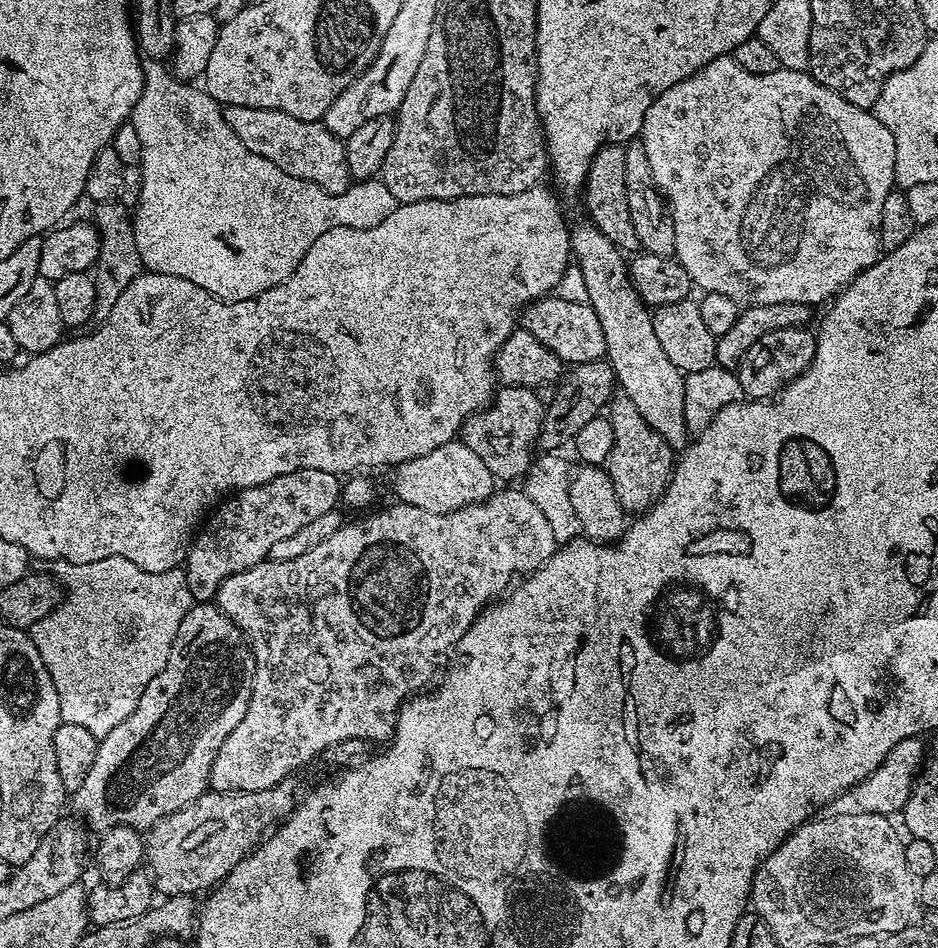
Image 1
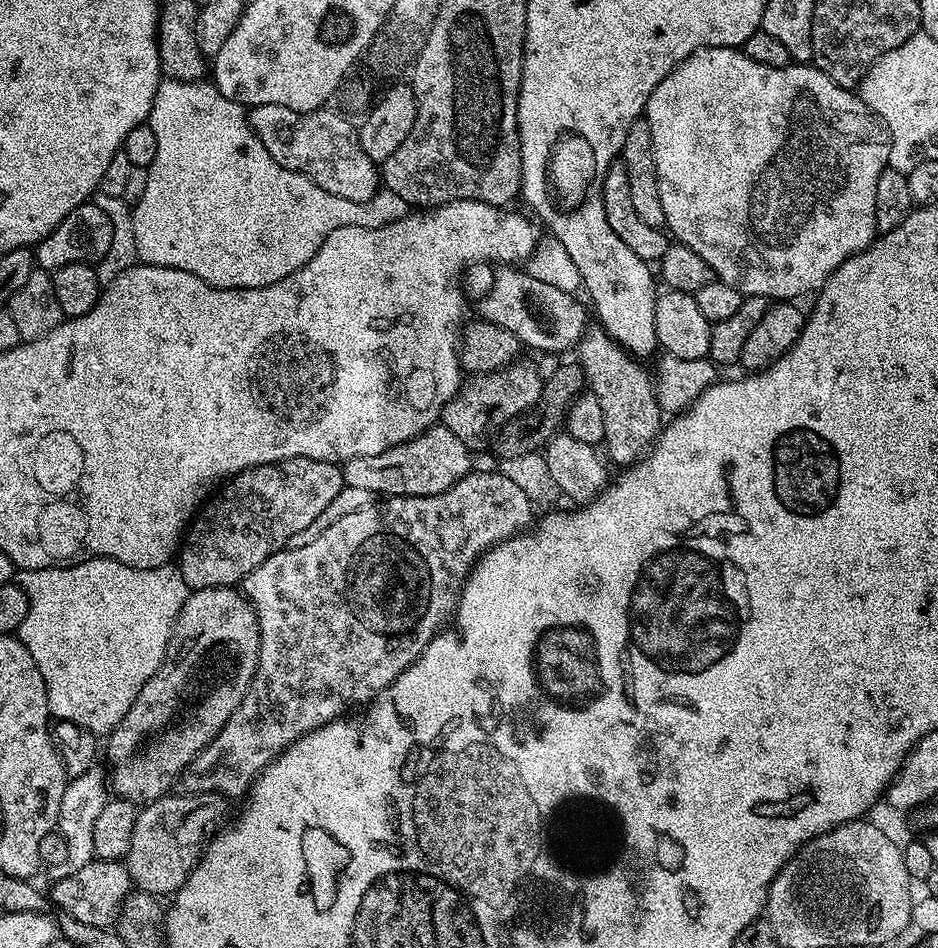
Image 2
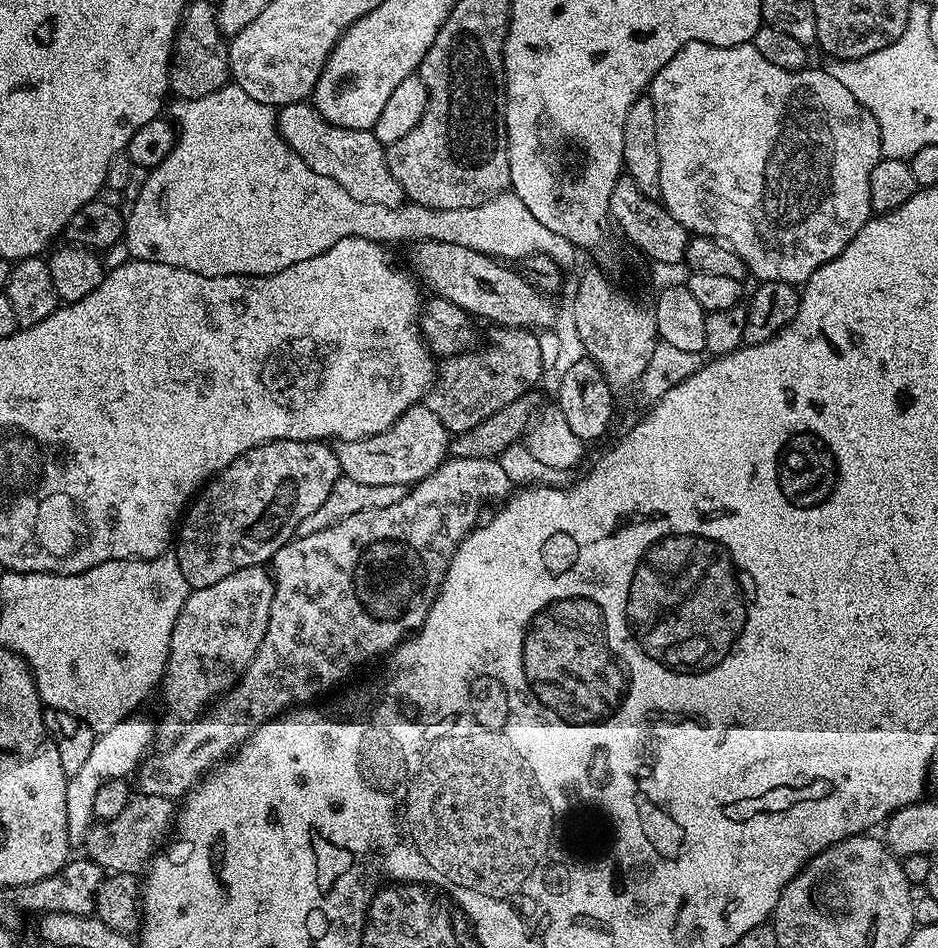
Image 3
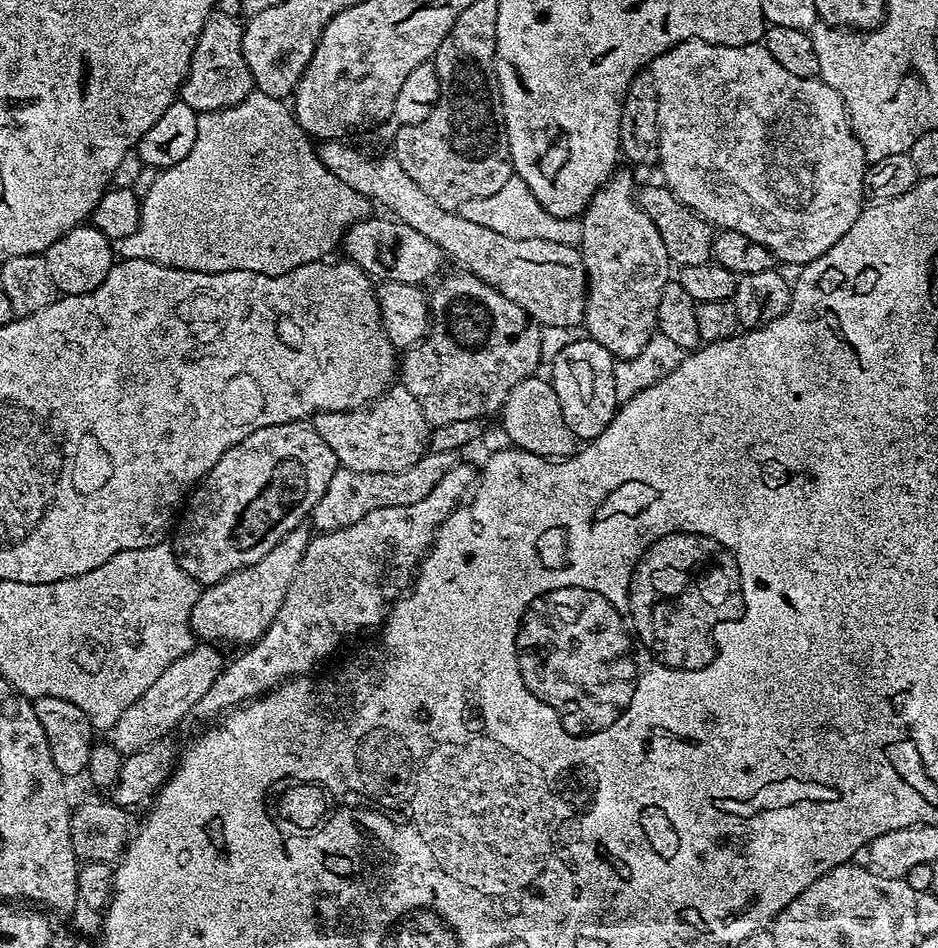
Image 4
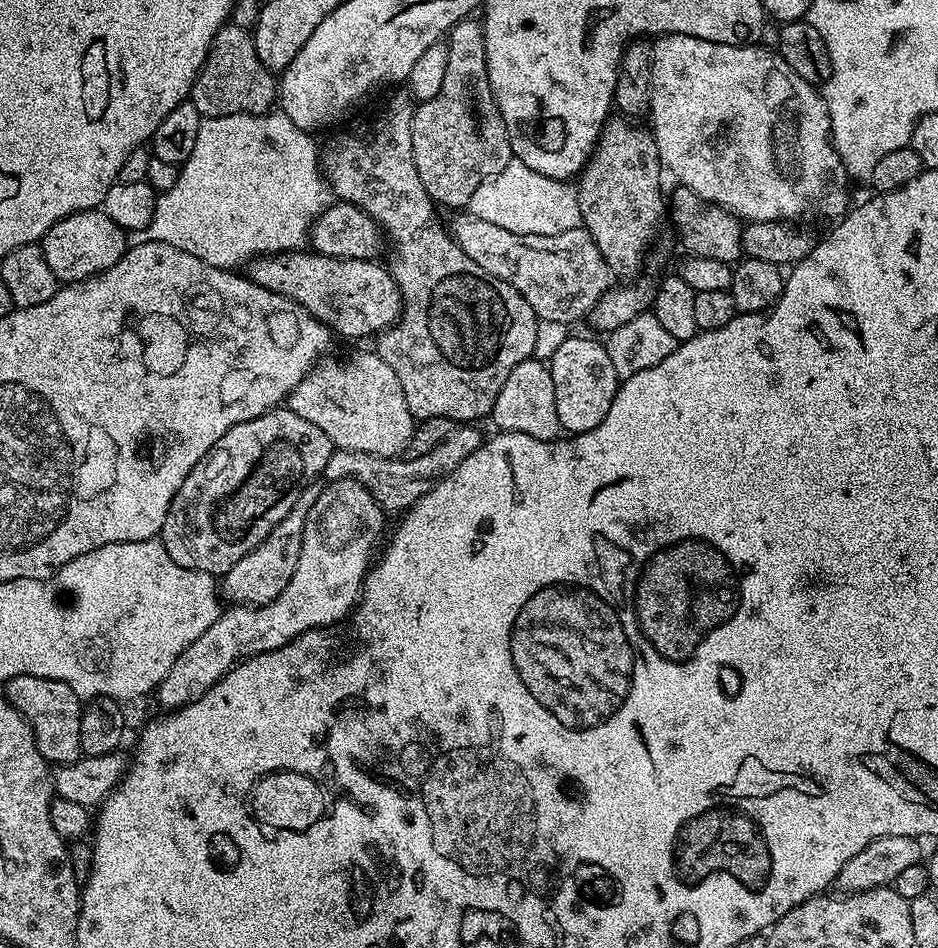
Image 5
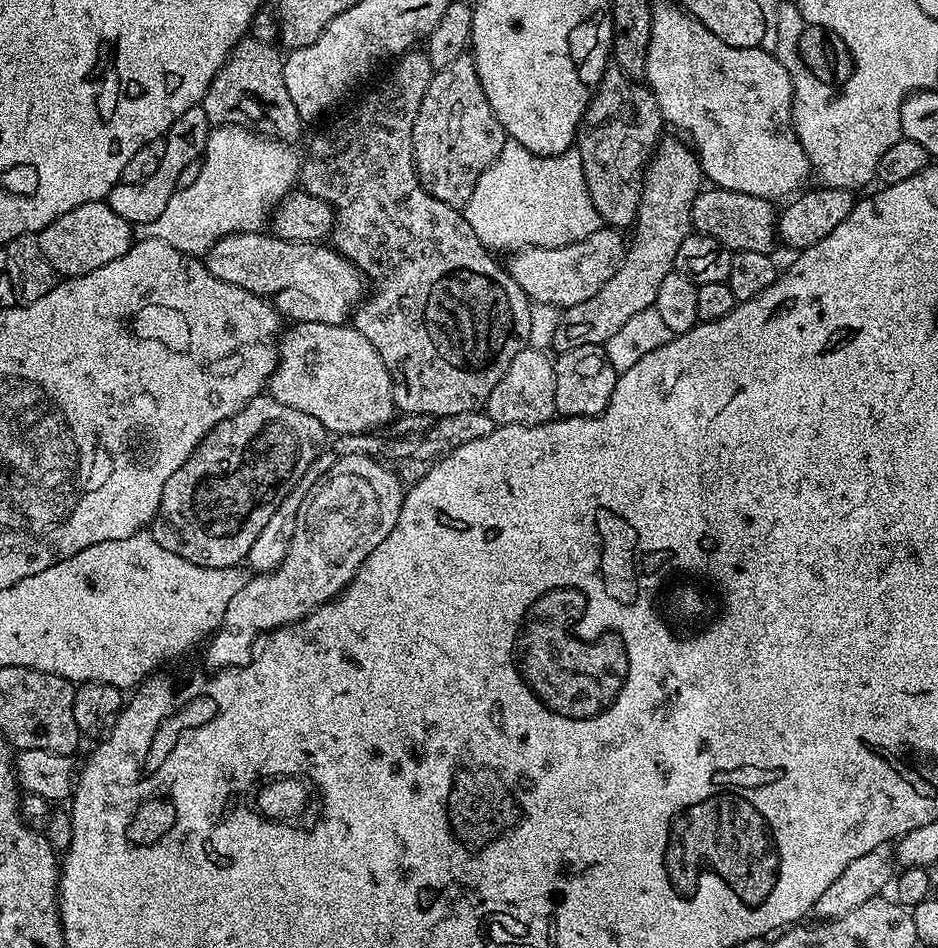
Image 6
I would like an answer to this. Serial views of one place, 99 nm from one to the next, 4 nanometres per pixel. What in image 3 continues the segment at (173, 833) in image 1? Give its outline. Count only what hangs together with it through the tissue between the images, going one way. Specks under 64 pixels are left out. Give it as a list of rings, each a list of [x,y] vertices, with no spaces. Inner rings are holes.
[[[135,795],[118,818],[95,823],[89,828],[85,855],[107,873],[139,875],[167,841],[175,825],[175,813],[175,801],[158,795]]]

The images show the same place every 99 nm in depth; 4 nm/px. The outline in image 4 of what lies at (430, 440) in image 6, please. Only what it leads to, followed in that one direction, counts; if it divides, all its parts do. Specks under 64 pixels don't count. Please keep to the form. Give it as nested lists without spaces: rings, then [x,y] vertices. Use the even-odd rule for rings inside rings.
[[[429,450],[422,458],[418,458],[418,462],[397,472],[351,472],[346,467],[337,467],[334,478],[330,478],[330,486],[326,486],[326,494],[322,494],[322,498],[312,507],[311,527],[316,527],[317,533],[337,532],[340,528],[358,522],[358,518],[370,514],[370,510],[382,510],[386,506],[410,506],[410,502],[419,502],[426,498],[426,494],[430,494],[430,490],[434,490],[446,470],[450,470],[457,462],[455,452]]]

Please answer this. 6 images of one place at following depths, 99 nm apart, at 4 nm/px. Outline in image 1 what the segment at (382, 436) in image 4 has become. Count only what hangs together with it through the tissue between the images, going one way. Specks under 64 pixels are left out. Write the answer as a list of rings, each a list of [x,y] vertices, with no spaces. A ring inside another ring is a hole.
[[[460,438],[438,446],[438,450],[430,450],[430,454],[422,454],[422,458],[397,464],[391,472],[392,488],[399,503],[418,506],[418,510],[431,510],[434,514],[446,514],[467,504],[477,504],[494,491],[494,477],[486,470],[486,462],[482,462]]]

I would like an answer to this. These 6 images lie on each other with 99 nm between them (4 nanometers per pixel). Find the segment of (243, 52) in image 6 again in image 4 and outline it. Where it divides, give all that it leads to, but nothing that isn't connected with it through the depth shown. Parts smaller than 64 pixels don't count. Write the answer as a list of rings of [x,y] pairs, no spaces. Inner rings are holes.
[[[214,10],[206,18],[178,93],[178,98],[197,114],[240,104],[254,91],[250,66],[246,66],[246,58],[242,54],[243,37],[244,29],[237,17]]]

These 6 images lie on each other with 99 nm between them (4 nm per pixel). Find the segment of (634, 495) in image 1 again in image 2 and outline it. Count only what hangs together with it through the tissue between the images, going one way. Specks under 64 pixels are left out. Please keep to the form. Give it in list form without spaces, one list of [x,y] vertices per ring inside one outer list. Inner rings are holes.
[[[592,326],[585,331],[578,345],[578,363],[584,369],[584,379],[590,385],[591,392],[598,398],[599,404],[602,406],[602,422],[606,426],[604,431],[603,447],[608,447],[607,459],[619,466],[627,466],[635,464],[641,456],[647,453],[648,449],[656,443],[656,438],[660,434],[662,427],[662,419],[660,420],[660,412],[662,405],[656,401],[656,390],[654,387],[653,377],[644,370],[640,364],[641,361],[637,357],[628,355],[621,348],[618,342],[614,342],[614,338],[610,338],[605,334],[603,328]]]

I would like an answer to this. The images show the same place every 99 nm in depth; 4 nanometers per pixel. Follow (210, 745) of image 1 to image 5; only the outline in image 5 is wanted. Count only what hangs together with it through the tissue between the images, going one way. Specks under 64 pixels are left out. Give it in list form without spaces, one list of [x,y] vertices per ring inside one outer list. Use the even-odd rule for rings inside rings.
[[[319,479],[311,480],[302,490],[298,502],[290,506],[290,514],[270,530],[270,534],[246,558],[234,562],[230,570],[222,577],[222,596],[225,601],[235,602],[237,605],[259,606],[274,602],[282,590],[290,582],[294,574],[294,566],[298,566],[298,558],[302,554],[302,532],[306,526],[306,518],[310,514],[310,506],[320,497],[322,484]]]

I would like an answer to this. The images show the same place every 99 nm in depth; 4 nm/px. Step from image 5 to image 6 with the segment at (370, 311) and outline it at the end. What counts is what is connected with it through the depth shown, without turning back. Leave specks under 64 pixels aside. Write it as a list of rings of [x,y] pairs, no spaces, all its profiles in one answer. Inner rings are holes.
[[[267,231],[235,232],[223,236],[206,253],[206,263],[214,278],[222,278],[222,282],[230,282],[234,286],[242,286],[242,290],[250,290],[250,294],[270,298],[270,303],[281,317],[301,324],[302,322],[326,322],[327,324],[345,323],[355,313],[366,292],[365,277],[348,261],[341,252],[323,243],[303,244],[290,242]]]

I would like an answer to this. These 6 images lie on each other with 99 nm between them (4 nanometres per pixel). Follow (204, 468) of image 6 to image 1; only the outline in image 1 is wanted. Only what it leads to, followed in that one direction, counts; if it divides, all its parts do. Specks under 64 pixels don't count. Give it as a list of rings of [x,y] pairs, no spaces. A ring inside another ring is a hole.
[[[294,470],[270,482],[262,482],[262,486],[241,488],[219,501],[197,531],[182,565],[193,601],[211,601],[226,578],[242,574],[242,570],[250,570],[250,566],[267,560],[270,549],[281,538],[298,534],[302,526],[316,521],[321,514],[333,511],[341,500],[342,480],[337,473]]]

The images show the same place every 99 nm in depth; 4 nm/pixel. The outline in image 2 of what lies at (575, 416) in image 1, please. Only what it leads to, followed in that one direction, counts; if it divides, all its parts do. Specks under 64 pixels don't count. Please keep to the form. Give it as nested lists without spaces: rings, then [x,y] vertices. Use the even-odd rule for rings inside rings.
[[[576,362],[558,365],[549,376],[547,373],[543,377],[543,381],[542,394],[538,398],[538,402],[534,402],[534,406],[523,412],[521,416],[515,416],[510,422],[506,422],[495,433],[496,452],[500,460],[509,460],[518,458],[522,454],[540,452],[544,445],[561,431],[569,406],[586,388],[584,369]]]

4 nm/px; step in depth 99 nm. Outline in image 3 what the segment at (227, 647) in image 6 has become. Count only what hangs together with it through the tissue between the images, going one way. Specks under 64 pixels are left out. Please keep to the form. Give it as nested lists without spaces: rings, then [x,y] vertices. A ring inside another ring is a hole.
[[[141,714],[127,716],[118,726],[110,726],[110,730],[99,733],[94,742],[94,750],[86,758],[86,763],[78,769],[78,774],[69,776],[66,786],[66,822],[68,823],[69,845],[83,845],[88,830],[94,824],[94,794],[98,794],[98,786],[107,780],[122,780],[131,777],[139,769],[148,746],[152,742],[152,724]]]

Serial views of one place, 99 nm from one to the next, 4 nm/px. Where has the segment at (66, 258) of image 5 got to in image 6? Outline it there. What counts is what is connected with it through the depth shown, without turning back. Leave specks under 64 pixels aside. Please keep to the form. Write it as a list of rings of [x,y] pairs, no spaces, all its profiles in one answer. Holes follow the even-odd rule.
[[[86,202],[50,222],[38,233],[42,254],[46,254],[46,262],[54,266],[54,270],[64,278],[90,274],[90,270],[98,270],[98,266],[106,266],[106,262],[114,262],[114,258],[122,258],[134,243],[133,225],[127,224],[114,210],[110,210],[107,202]]]

